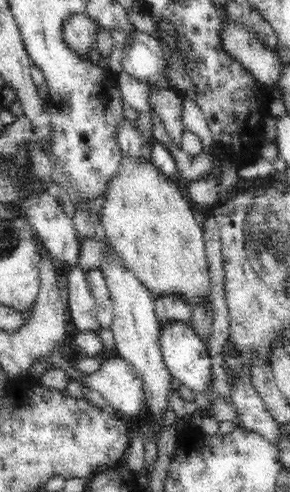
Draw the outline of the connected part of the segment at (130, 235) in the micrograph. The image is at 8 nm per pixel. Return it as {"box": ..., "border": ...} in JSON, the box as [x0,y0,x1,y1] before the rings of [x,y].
{"box":[101,158,212,310],"border":[[[123,158],[116,176],[109,182],[105,201],[101,208],[102,224],[110,245],[120,255],[122,263],[140,280],[155,300],[164,300],[166,296],[176,296],[193,310],[204,300],[212,304],[212,283],[210,283],[210,265],[206,255],[203,226],[200,226],[190,201],[182,195],[175,179],[162,175],[151,160]]]}

